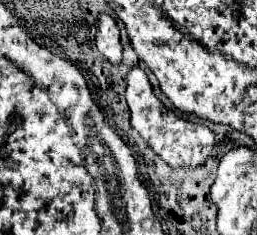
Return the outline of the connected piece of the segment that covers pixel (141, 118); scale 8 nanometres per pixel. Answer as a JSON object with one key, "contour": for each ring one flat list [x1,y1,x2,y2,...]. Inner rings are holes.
{"contour":[[133,68,127,76,127,106,131,110,131,126,141,134,141,138,153,148,153,152,167,162,171,168,199,168,205,164,211,148,213,148,213,132,203,124,193,124,187,120,179,120,175,112,167,110,161,100,153,94,147,74,141,68]]}

